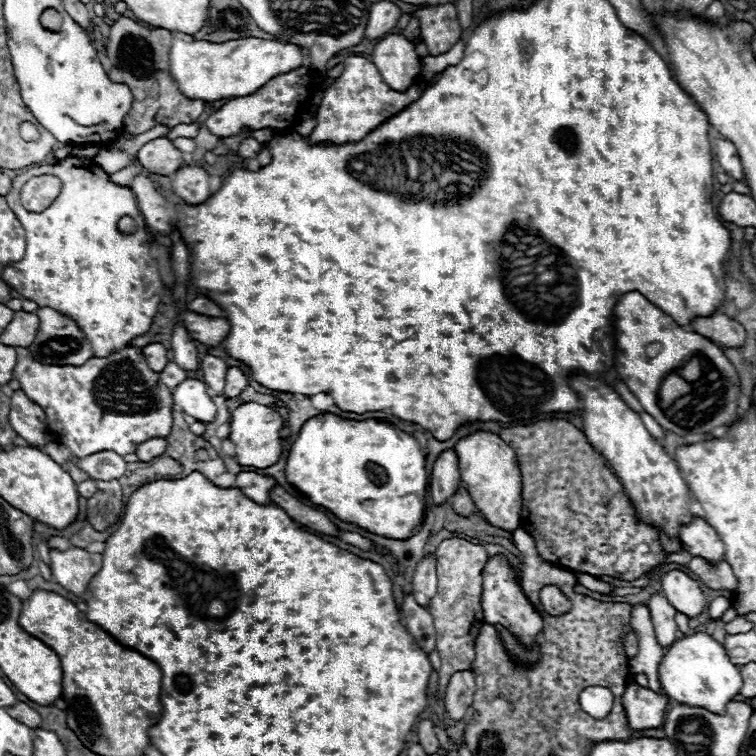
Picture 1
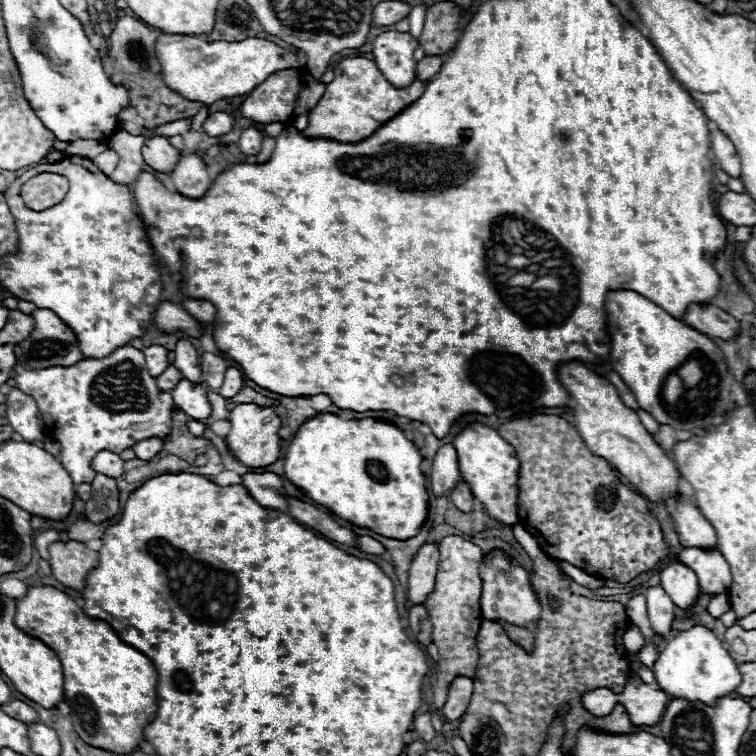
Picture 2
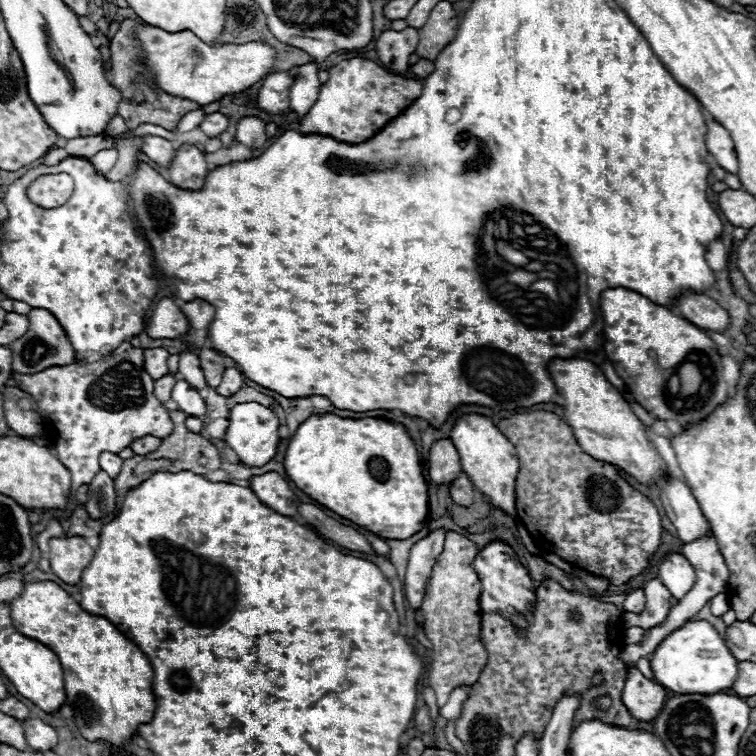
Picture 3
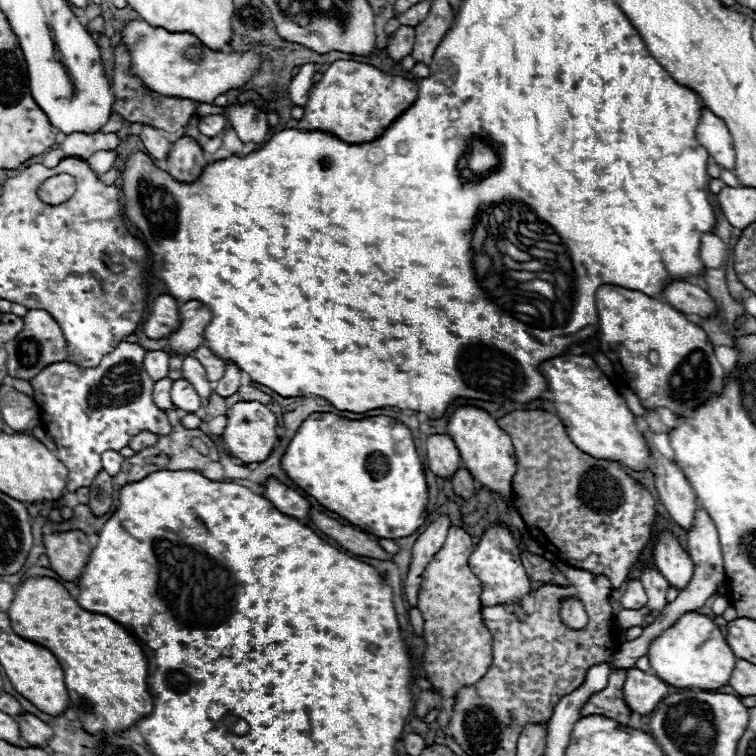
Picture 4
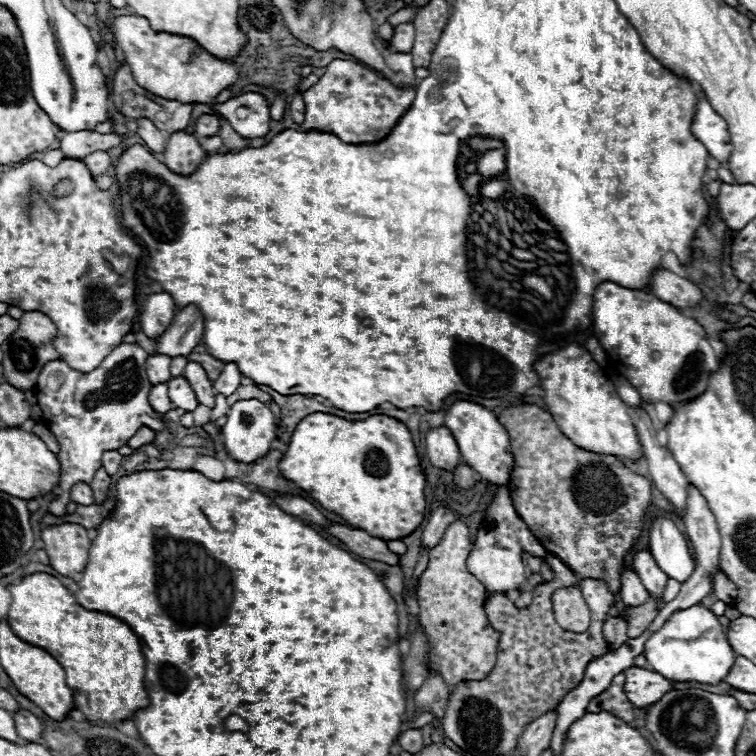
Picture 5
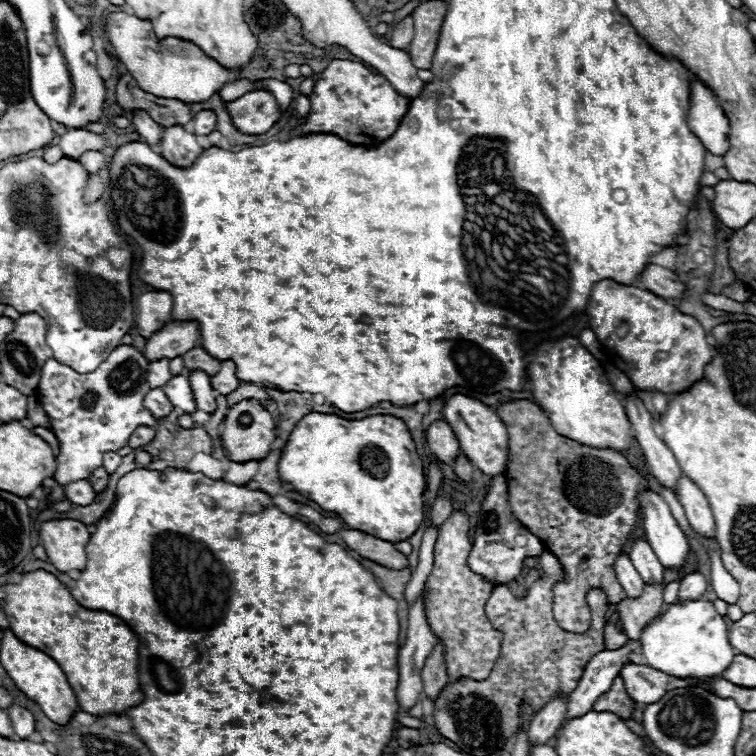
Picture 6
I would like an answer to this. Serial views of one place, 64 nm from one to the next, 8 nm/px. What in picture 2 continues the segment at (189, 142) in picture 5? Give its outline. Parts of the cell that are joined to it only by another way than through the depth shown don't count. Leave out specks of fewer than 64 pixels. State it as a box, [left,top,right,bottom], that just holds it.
[172,154,210,198]

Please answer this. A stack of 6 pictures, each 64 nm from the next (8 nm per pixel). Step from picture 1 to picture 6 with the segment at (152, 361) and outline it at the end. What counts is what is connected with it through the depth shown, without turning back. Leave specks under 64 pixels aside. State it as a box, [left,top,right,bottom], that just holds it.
[148,358,172,388]

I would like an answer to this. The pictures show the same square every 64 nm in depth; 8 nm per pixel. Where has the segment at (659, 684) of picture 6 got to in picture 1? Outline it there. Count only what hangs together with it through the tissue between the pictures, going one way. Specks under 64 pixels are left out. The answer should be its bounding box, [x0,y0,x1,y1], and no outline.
[622,682,668,730]

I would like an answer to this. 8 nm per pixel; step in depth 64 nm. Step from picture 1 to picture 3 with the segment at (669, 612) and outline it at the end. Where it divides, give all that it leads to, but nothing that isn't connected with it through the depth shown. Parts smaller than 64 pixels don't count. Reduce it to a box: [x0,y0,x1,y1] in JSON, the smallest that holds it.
[622,578,672,630]

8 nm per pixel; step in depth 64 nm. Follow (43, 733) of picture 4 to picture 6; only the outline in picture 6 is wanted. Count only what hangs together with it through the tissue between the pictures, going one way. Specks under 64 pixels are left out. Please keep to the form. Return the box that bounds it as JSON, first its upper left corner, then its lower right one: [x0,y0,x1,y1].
[6,706,36,740]

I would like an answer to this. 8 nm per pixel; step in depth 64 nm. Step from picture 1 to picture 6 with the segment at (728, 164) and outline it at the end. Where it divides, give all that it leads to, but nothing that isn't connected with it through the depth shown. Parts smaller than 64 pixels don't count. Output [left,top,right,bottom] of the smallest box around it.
[688,80,730,156]

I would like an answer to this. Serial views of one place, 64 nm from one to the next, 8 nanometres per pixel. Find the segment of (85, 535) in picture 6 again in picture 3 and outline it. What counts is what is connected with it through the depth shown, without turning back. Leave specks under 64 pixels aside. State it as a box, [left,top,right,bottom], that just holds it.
[50,538,94,586]

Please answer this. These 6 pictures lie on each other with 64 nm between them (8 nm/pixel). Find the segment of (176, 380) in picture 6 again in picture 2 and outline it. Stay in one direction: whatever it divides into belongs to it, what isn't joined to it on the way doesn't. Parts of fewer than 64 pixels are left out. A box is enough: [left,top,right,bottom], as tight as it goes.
[172,380,212,420]

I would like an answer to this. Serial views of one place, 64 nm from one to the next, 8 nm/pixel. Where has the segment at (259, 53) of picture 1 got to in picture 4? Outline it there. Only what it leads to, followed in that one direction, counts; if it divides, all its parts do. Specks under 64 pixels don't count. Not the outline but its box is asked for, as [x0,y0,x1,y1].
[122,20,262,104]

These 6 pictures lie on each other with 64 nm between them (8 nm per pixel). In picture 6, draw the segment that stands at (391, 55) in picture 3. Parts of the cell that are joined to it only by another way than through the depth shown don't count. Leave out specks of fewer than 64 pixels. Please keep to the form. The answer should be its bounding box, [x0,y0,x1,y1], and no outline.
[390,16,414,50]

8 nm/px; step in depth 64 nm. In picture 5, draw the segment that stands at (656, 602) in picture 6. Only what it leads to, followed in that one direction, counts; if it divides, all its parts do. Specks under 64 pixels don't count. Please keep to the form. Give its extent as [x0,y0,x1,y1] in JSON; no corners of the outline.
[626,598,658,638]

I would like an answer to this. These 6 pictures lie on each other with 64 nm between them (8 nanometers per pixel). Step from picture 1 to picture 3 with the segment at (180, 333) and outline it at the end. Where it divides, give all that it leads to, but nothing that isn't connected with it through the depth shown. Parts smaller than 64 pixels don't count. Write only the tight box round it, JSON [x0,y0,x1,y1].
[178,350,206,388]

